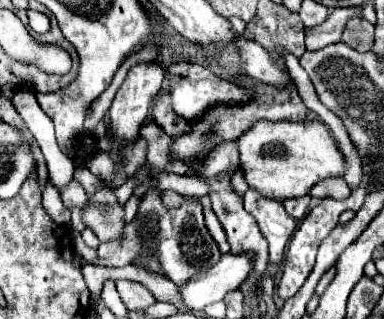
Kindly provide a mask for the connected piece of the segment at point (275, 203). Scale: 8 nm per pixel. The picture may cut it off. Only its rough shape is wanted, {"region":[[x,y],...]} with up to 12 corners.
{"region":[[248,188],[244,208],[280,264],[296,222],[282,202]]}

